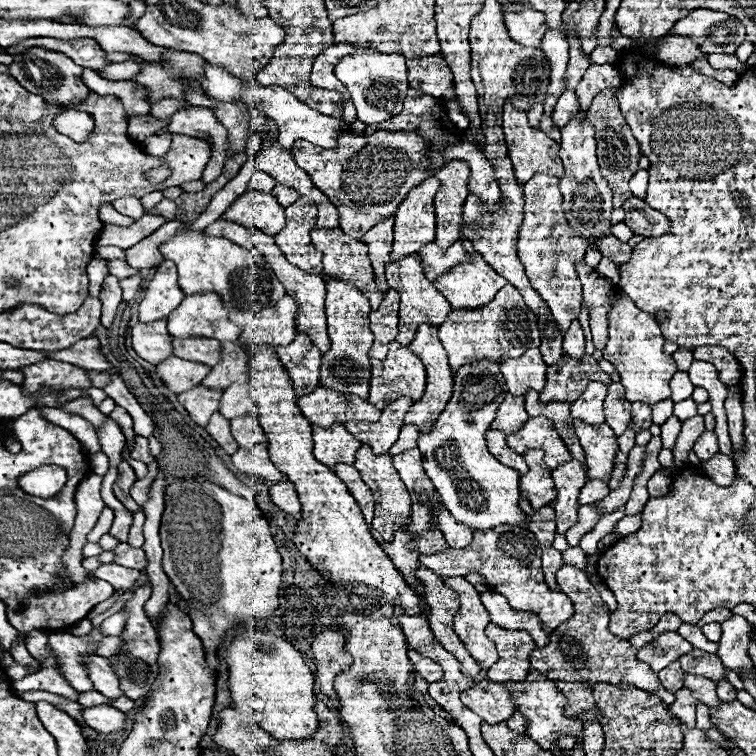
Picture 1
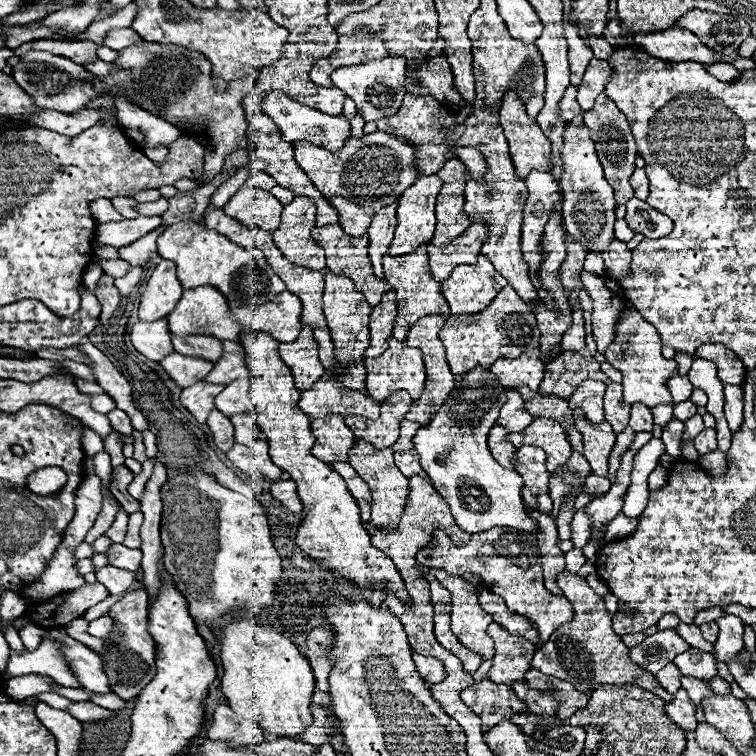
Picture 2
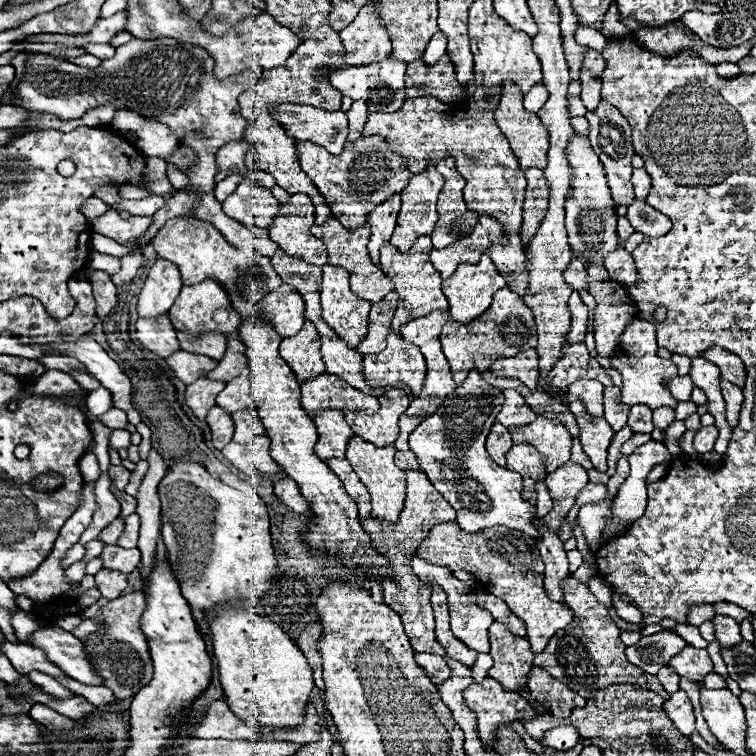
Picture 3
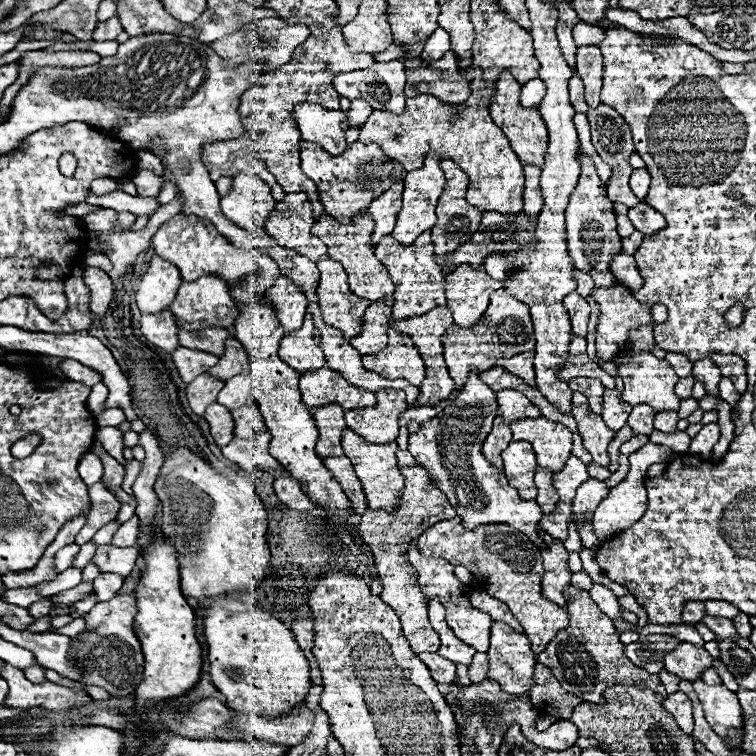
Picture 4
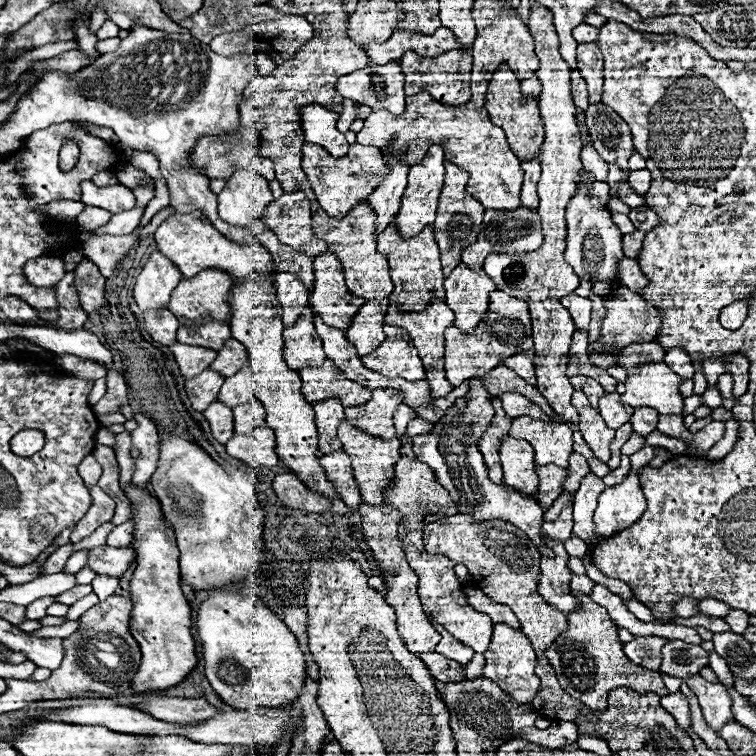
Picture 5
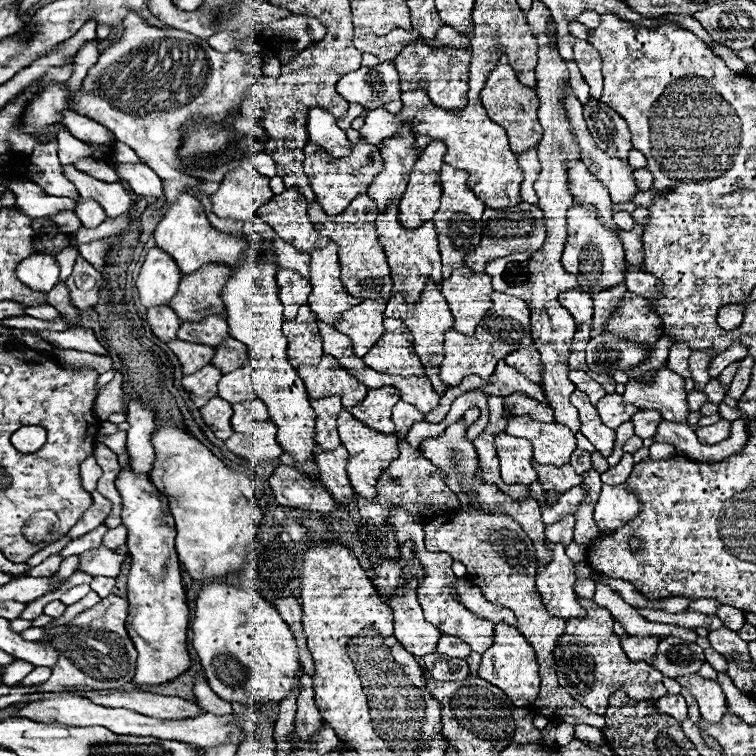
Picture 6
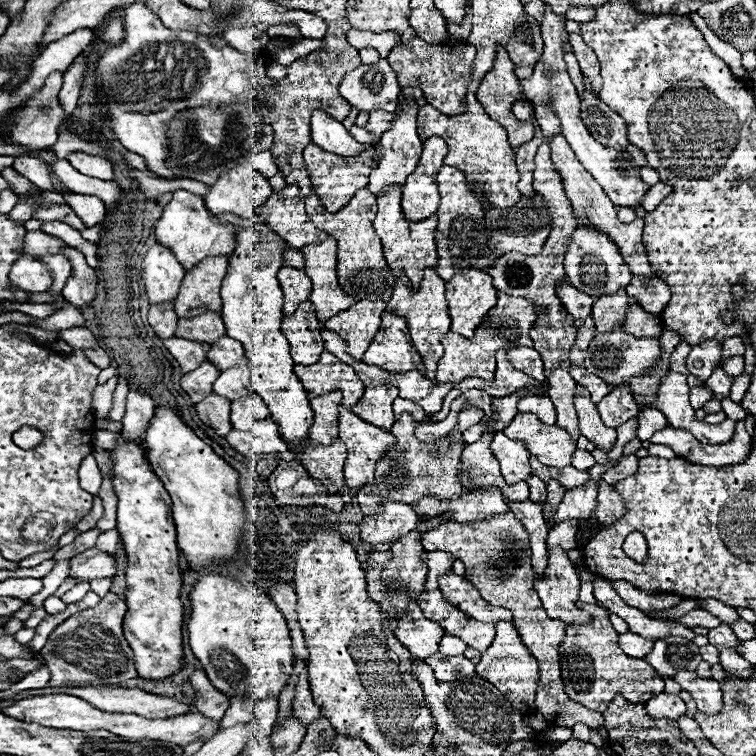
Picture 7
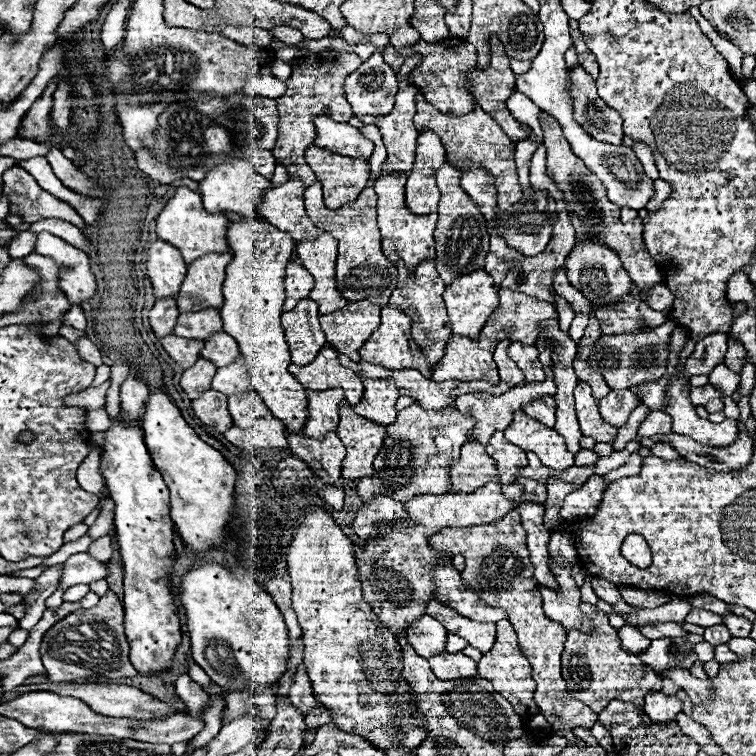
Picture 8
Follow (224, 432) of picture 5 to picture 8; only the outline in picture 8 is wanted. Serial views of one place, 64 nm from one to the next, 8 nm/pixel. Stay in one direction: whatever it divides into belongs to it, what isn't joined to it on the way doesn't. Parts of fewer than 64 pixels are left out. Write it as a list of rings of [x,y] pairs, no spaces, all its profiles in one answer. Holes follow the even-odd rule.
[[[214,390],[204,392],[198,400],[192,400],[194,414],[208,426],[218,432],[226,432],[232,426],[232,418],[228,414],[228,398]]]

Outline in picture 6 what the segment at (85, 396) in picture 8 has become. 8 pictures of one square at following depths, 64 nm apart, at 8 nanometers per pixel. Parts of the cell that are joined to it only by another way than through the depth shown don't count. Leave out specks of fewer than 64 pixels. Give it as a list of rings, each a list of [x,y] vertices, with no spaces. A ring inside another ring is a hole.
[[[114,376],[108,384],[100,390],[100,396],[96,398],[94,410],[100,420],[106,420],[114,412],[126,414],[126,404],[122,402],[122,376]]]

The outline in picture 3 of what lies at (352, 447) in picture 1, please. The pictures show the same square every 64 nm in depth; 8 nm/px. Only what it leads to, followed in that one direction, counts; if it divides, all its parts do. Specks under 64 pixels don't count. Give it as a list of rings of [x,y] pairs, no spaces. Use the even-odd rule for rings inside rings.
[[[324,410],[314,416],[314,424],[318,428],[318,442],[314,452],[322,460],[330,458],[346,458],[346,446],[352,438],[350,426],[346,426],[342,410]]]

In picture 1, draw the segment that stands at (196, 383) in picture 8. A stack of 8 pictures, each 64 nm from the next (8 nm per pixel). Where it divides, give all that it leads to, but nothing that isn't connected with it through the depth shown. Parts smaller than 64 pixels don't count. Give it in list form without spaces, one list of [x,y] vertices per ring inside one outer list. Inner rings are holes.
[[[194,386],[194,388],[178,394],[178,402],[186,408],[188,416],[198,426],[206,426],[210,416],[220,410],[220,398],[222,398],[222,392],[210,390],[204,386]]]

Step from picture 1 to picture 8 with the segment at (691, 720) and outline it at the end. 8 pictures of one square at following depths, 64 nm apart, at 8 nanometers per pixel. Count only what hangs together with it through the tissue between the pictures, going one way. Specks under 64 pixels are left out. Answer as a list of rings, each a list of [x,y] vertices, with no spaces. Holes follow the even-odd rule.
[[[648,694],[646,696],[646,704],[644,704],[644,712],[650,716],[650,720],[654,722],[668,722],[674,720],[680,712],[682,712],[682,702],[676,696],[668,696],[668,694]]]

